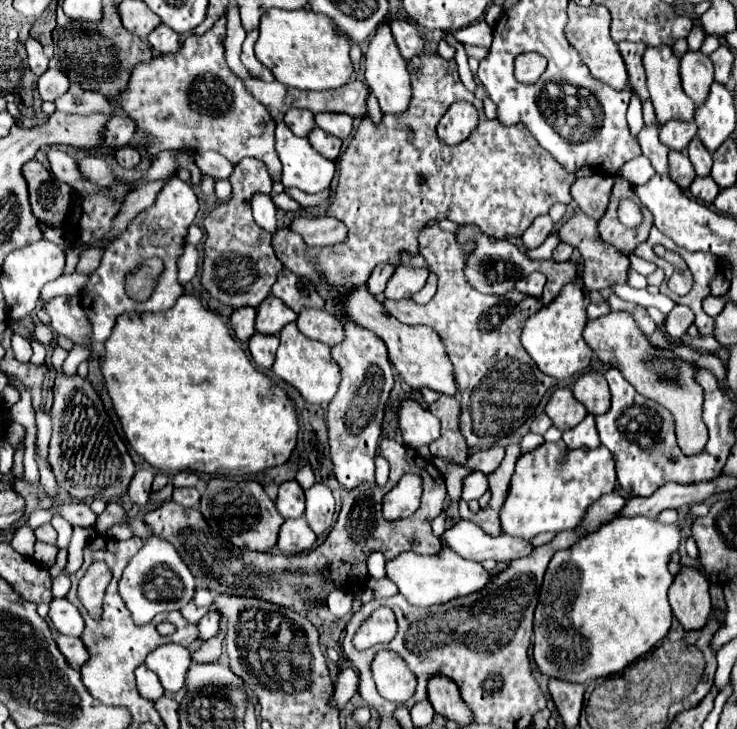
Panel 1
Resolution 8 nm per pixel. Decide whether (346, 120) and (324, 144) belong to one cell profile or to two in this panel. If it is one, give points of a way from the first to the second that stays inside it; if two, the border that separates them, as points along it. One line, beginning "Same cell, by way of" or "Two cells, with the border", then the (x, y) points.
Two cells, with the border (315, 126), (320, 127), (320, 129), (323, 129), (326, 133), (334, 135), (334, 137), (337, 137), (338, 139), (341, 139), (345, 142)

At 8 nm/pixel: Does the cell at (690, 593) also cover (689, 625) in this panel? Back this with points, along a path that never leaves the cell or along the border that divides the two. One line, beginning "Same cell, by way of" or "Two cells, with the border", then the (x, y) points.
Same cell, by way of (686, 621)

